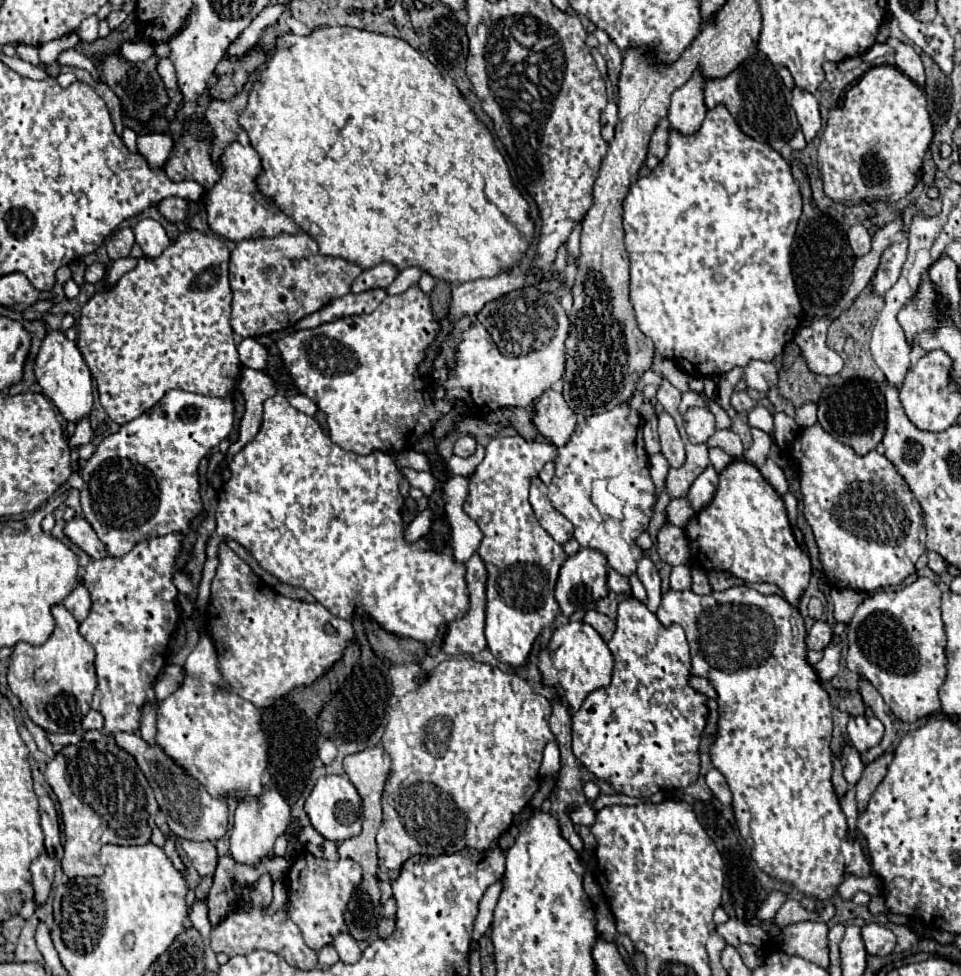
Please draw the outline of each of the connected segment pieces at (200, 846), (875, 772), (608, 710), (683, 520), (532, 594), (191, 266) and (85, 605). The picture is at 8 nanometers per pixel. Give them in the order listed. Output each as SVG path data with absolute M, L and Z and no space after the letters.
M178 839L178 841L200 877L212 875L216 871L216 847L214 847L214 843L210 843L210 841L198 843L198 841L186 841L186 839Z
M884 753L880 759L876 759L874 763L866 765L864 771L862 771L862 777L856 785L856 799L858 799L858 811L864 811L874 789L878 787L878 783L884 779L886 771L888 771L888 765L892 763L892 757L894 753Z
M628 597L624 601L618 603L618 617L616 617L616 633L614 637L610 639L608 643L612 655L614 655L614 675L612 675L612 681L610 685L606 687L600 687L598 691L592 691L584 705L580 707L580 711L576 711L572 715L574 725L572 725L572 751L574 755L582 761L582 765L594 773L598 779L610 783L616 793L624 793L628 797L650 797L654 795L656 791L662 791L662 789L684 789L688 785L692 785L696 779L698 779L698 771L700 771L700 753L698 753L698 747L700 747L700 739L702 739L702 733L704 733L704 727L706 727L706 717L708 717L708 705L706 705L706 695L698 693L696 689L690 687L690 649L688 649L688 643L686 643L686 637L684 637L684 631L680 625L668 625L664 627L658 617L648 611L648 607L638 601L636 597Z
M676 497L676 499L670 501L670 505L666 509L666 519L672 525L684 527L692 517L694 517L694 509L692 509L688 497Z
M520 435L492 439L486 447L484 461L470 477L468 499L464 505L464 511L484 533L478 553L486 561L488 569L488 649L498 661L514 667L528 661L536 637L558 613L554 585L566 553L546 533L546 529L542 529L528 501L530 479L538 475L544 463L554 459L556 447L550 443L528 443Z
M192 229L192 231L180 233L176 243L172 243L160 257L156 257L156 259L140 257L138 265L132 271L124 273L116 285L110 285L110 287L106 285L106 287L98 289L84 305L82 317L78 321L78 349L88 363L92 377L98 383L98 395L100 395L102 407L106 409L110 419L114 419L118 425L128 423L130 419L136 419L138 415L142 415L142 411L148 411L150 407L154 407L154 403L158 403L158 399L162 399L162 395L170 389L186 389L192 393L214 395L214 397L222 397L222 399L230 399L234 395L236 383L238 383L238 351L236 351L236 345L232 339L232 327L230 327L232 291L228 285L228 257L230 257L230 251L222 243L222 239L210 237L210 235L204 235L204 233Z
M80 583L80 585L78 585L78 587L64 599L62 605L64 605L64 607L76 617L76 621L80 623L80 621L86 619L92 601L90 601L90 595L88 595L86 587L82 587L82 583Z

